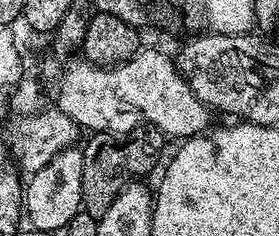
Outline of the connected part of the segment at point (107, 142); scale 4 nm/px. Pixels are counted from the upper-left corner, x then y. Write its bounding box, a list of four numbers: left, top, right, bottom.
[81,124,166,219]

